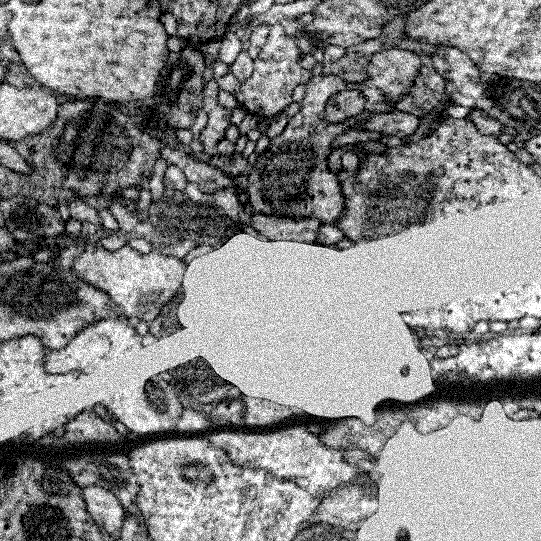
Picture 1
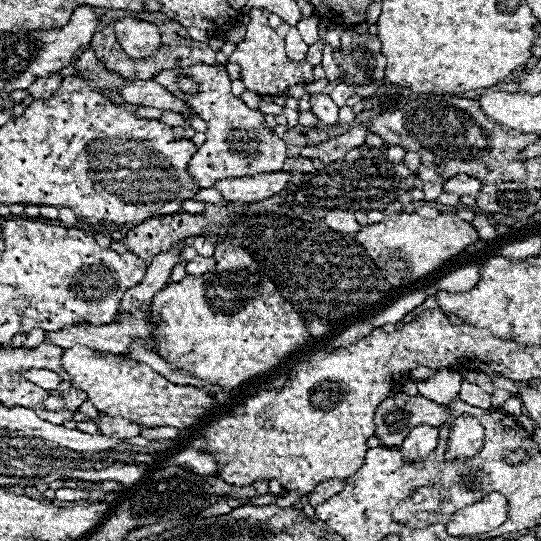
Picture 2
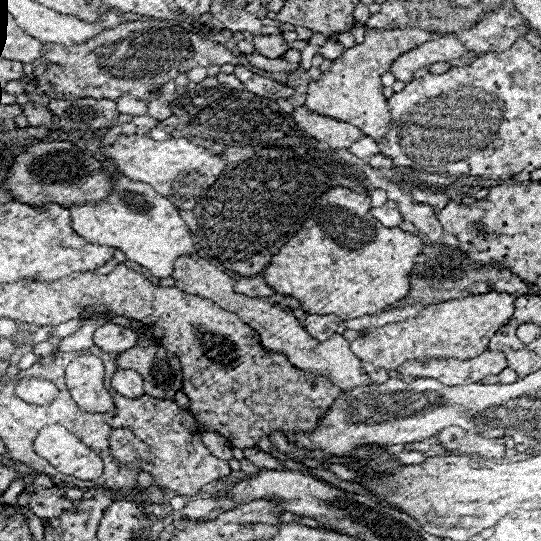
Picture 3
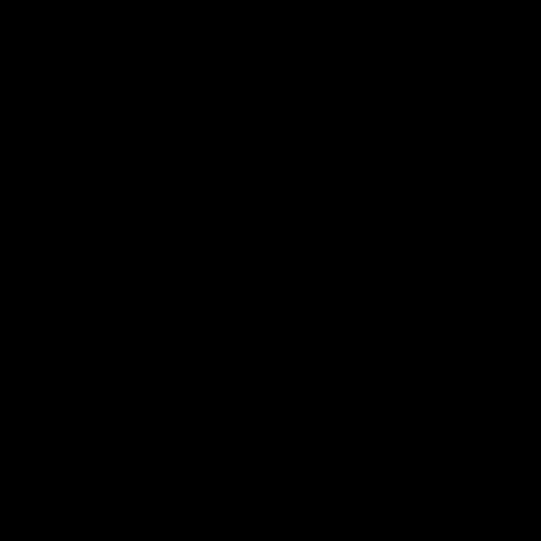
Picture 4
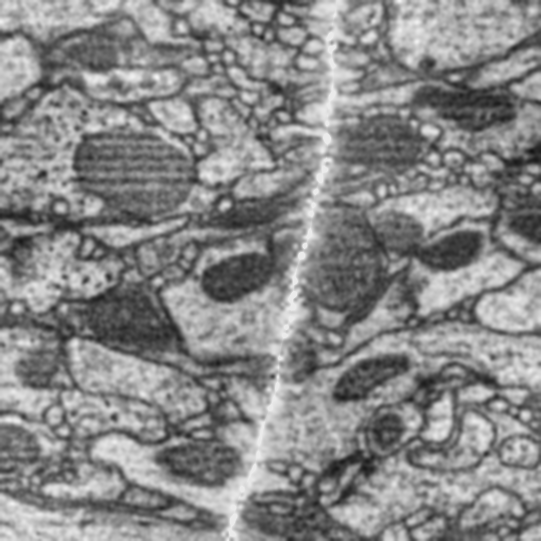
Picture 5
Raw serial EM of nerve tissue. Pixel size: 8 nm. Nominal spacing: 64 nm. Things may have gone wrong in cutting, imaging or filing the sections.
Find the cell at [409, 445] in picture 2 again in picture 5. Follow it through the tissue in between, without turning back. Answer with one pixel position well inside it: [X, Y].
[440, 417]

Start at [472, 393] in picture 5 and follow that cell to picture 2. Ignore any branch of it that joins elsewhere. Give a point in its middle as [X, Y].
[444, 389]

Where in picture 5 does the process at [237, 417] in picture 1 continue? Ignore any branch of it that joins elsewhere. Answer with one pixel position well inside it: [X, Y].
[325, 338]

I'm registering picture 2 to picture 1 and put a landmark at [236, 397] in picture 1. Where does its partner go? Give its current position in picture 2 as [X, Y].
[308, 331]

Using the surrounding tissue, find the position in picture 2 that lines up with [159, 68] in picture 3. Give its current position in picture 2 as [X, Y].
[435, 144]

